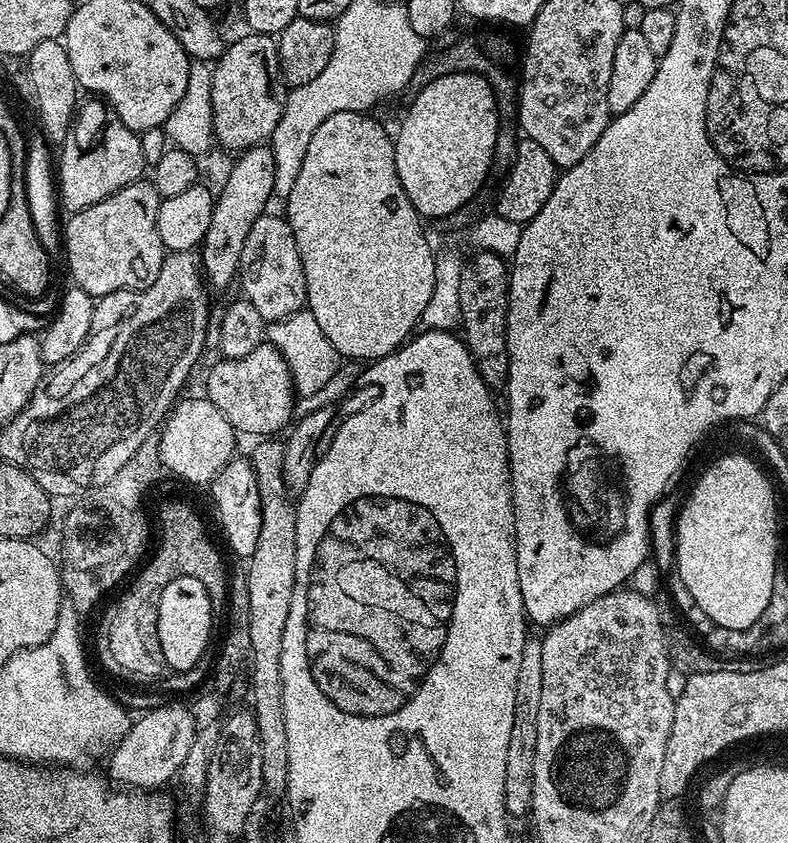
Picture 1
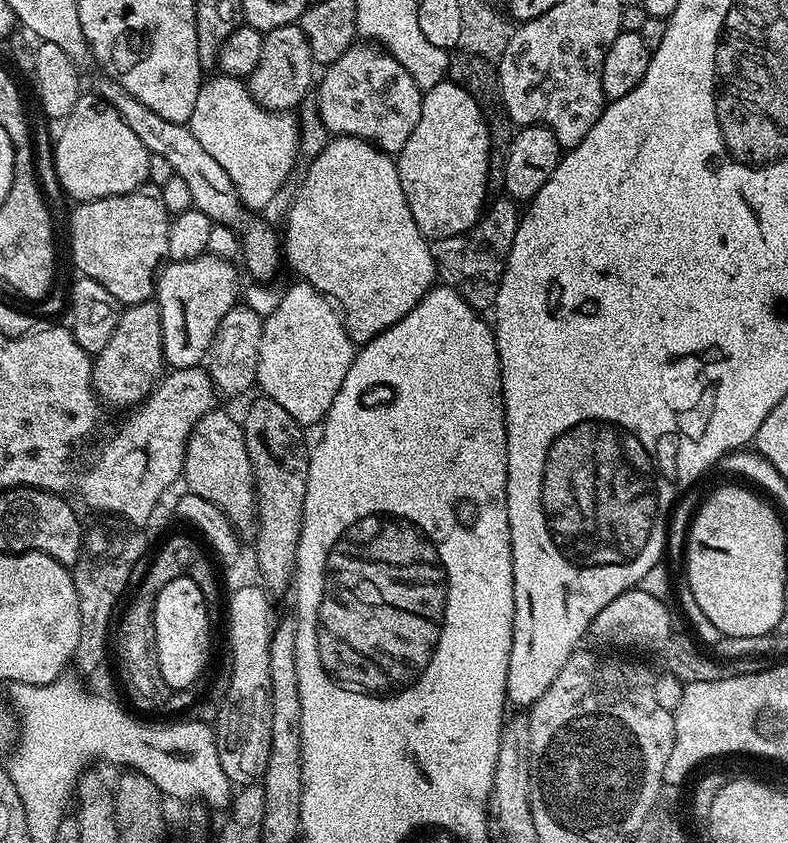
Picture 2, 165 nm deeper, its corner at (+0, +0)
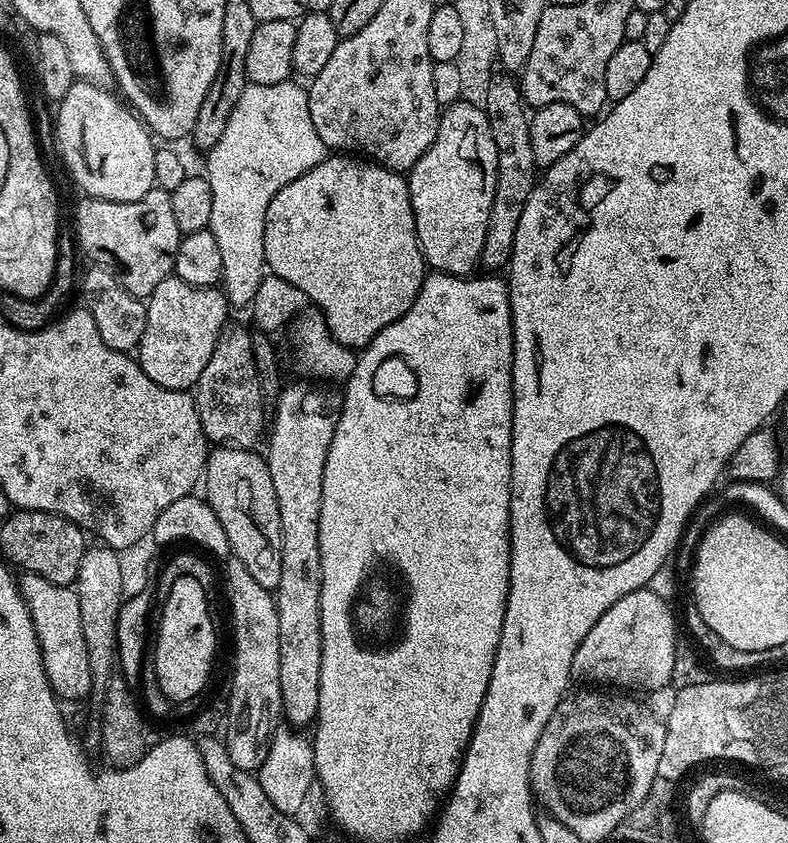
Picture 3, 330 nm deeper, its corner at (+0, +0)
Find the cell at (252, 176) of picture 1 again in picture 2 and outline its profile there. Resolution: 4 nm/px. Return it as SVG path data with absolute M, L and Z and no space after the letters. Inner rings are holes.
M205 254L193 260L169 262L160 270L154 302L162 322L162 350L169 369L194 368L205 363L222 318L238 303L241 273L228 260Z

